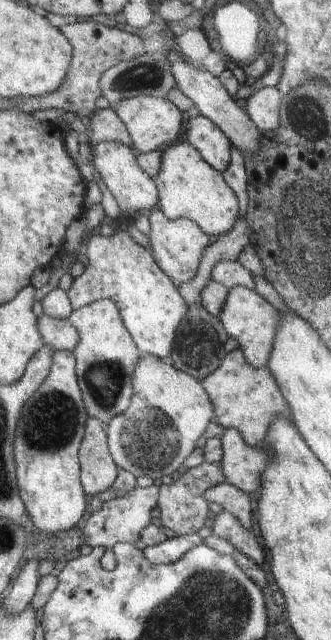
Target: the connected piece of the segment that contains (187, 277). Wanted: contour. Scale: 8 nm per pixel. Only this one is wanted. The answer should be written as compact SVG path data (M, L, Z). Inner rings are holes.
M158 208L151 211L149 221L151 222L149 242L153 247L153 254L158 259L159 266L167 275L175 278L175 282L186 284L194 281L198 274L198 268L202 264L202 258L210 247L209 236L190 219L169 219Z

